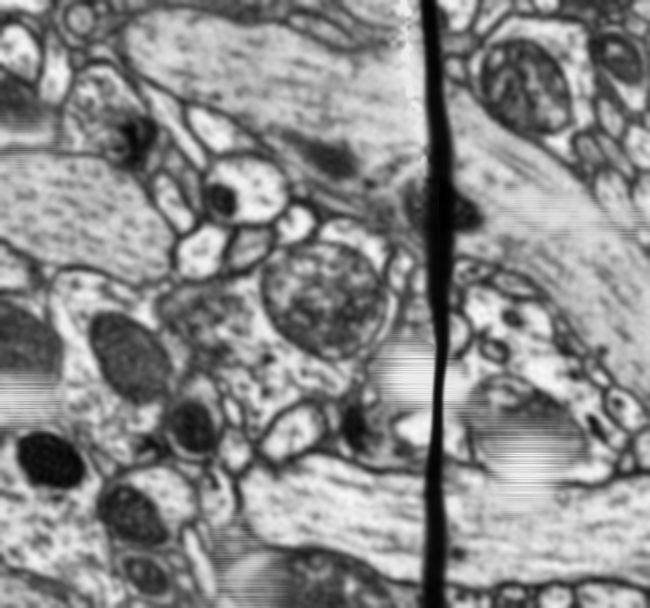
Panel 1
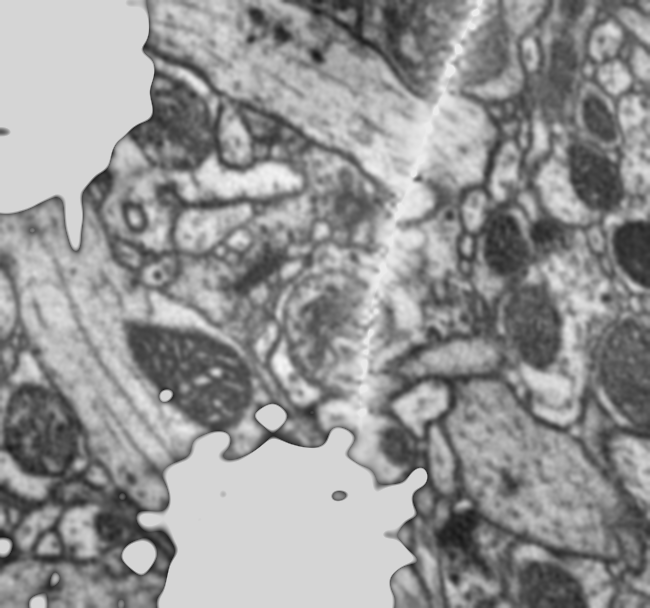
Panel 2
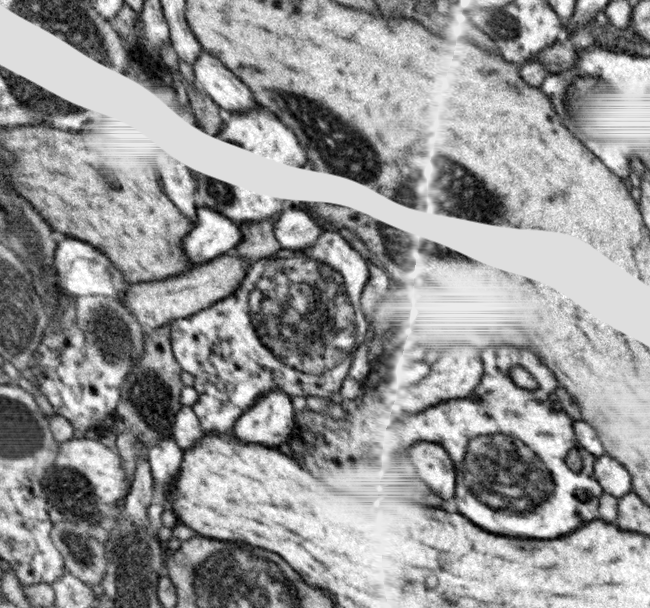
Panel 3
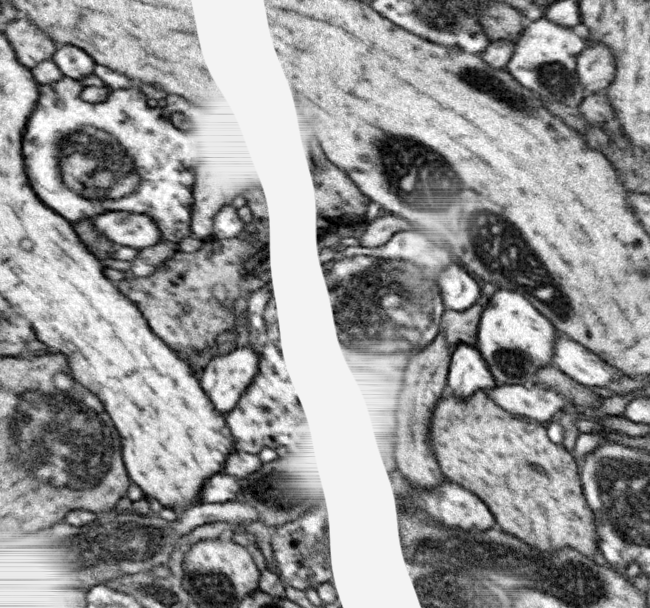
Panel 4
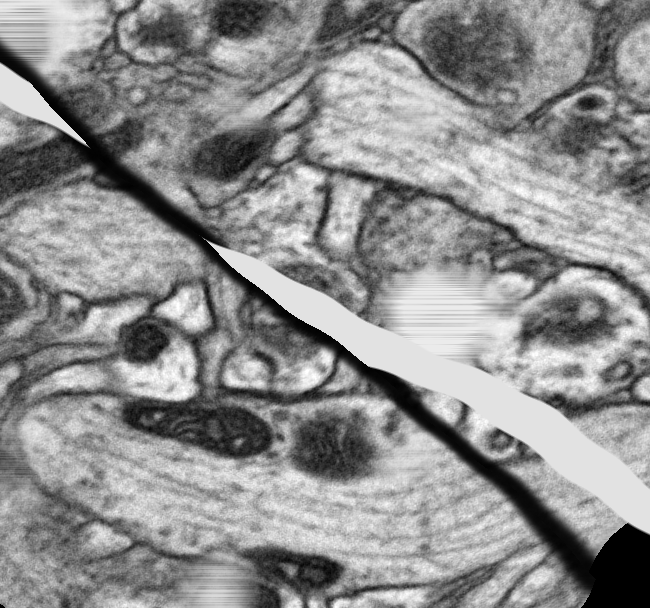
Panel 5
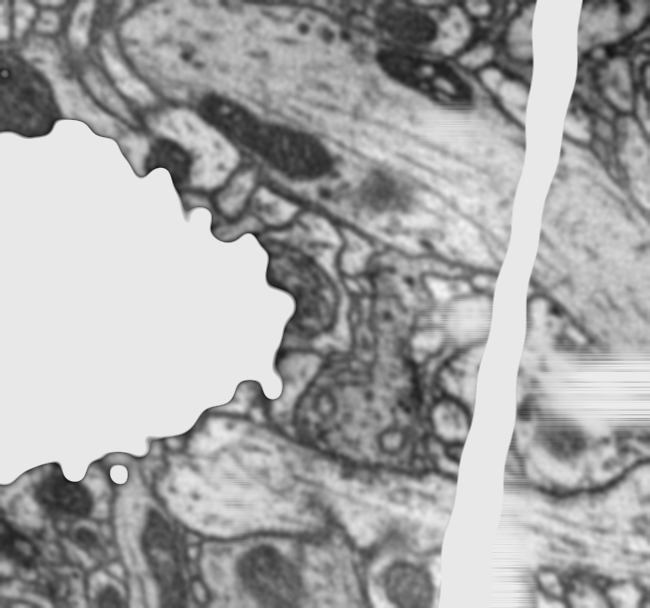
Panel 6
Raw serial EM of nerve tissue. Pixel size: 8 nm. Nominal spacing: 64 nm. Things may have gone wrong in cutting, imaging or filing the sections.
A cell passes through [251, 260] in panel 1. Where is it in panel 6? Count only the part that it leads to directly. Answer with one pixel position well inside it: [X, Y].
[232, 201]

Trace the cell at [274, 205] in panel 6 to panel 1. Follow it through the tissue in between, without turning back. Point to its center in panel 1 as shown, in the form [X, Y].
[296, 227]

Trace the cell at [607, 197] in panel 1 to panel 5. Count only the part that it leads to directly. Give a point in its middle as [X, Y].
[485, 599]

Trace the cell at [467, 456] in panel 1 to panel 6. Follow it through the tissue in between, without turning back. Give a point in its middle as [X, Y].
[451, 423]

